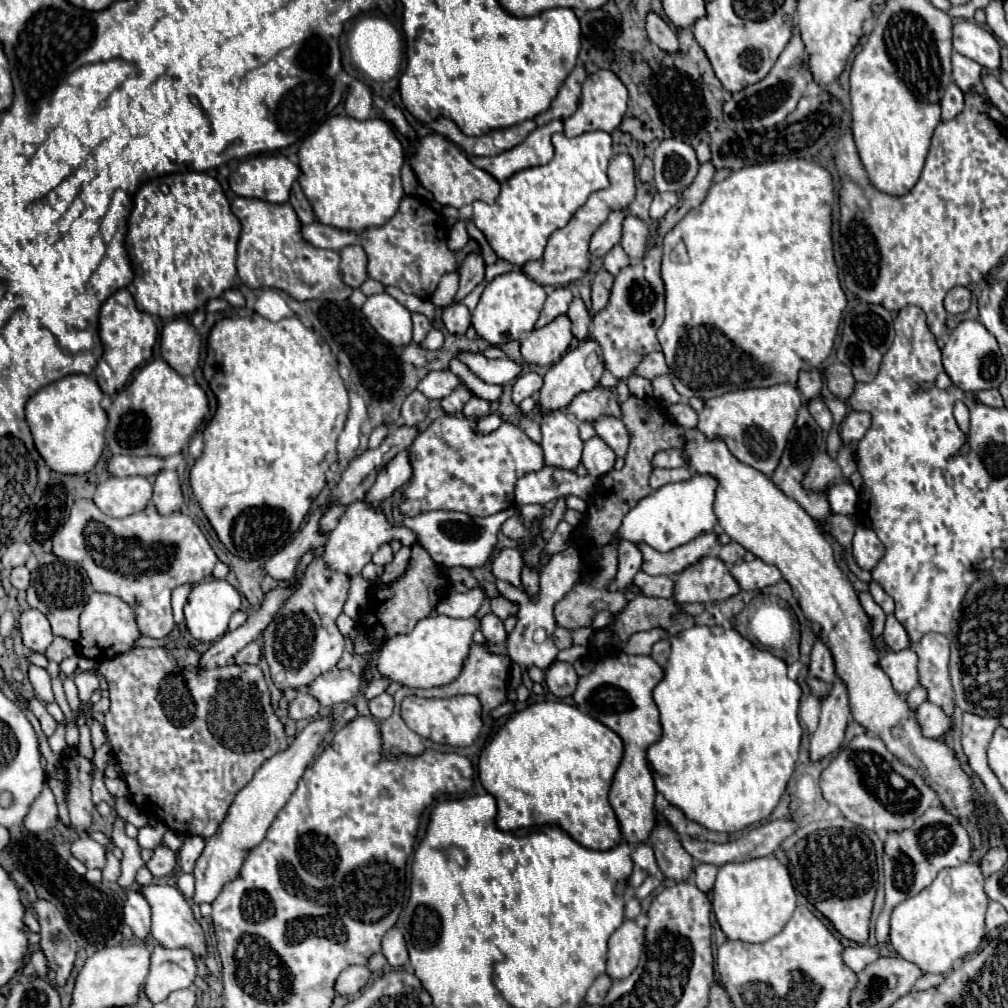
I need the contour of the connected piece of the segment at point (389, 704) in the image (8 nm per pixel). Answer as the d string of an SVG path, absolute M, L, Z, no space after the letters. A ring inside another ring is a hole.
M381 693L369 701L369 709L377 721L385 721L393 713L393 697L389 693Z

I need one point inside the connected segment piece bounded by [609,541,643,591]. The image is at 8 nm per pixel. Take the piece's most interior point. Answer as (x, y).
(630, 558)

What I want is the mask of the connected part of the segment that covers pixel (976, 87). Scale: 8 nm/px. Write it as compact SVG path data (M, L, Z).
M953 51L951 65L953 65L953 81L959 85L961 91L973 89L973 91L985 95L985 89L981 85L981 65L979 63Z

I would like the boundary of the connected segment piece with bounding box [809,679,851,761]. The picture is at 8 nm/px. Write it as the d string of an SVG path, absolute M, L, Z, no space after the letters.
M835 679L831 693L823 699L821 707L821 719L817 731L811 735L811 759L819 761L821 757L833 753L839 749L845 727L851 717L849 709L849 693L841 679Z

